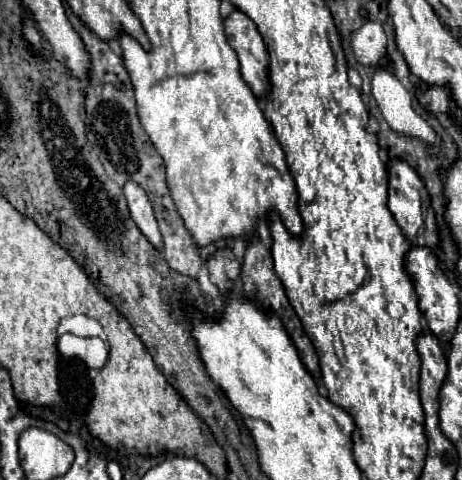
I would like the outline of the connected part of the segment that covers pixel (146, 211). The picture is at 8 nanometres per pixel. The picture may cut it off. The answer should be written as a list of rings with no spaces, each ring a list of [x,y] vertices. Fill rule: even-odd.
[[[133,182],[133,184],[125,184],[123,194],[129,202],[131,218],[135,220],[135,224],[139,226],[143,236],[153,244],[153,248],[163,250],[163,238],[161,238],[161,232],[159,232],[159,226],[157,226],[157,220],[153,216],[153,208],[147,200],[145,190]]]

